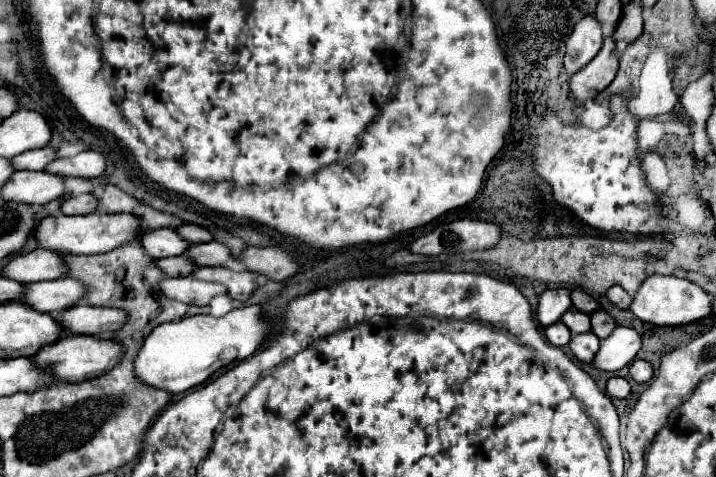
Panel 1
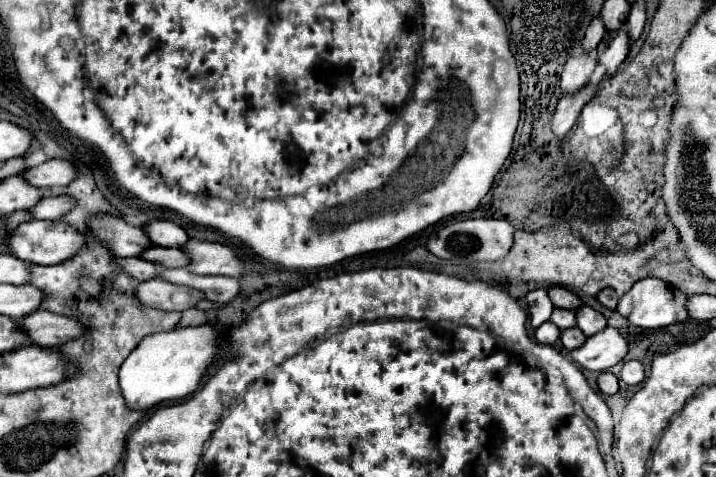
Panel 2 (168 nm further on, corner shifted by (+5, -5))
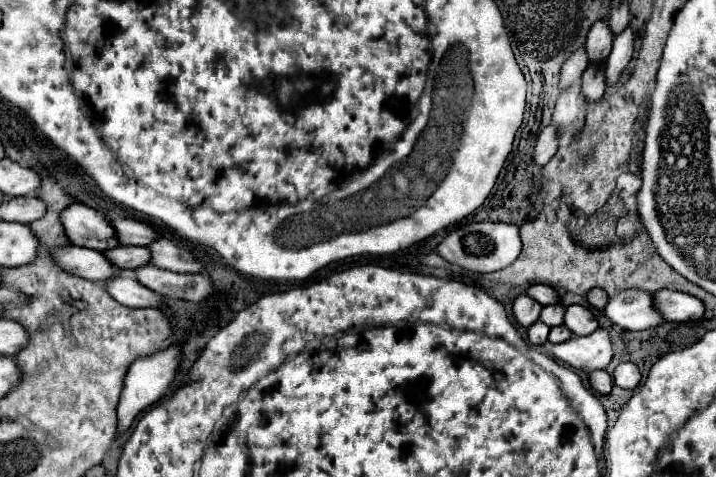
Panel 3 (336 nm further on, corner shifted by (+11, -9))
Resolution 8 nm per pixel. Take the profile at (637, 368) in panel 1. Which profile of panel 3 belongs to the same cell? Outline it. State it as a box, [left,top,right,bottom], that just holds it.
[613,363,641,389]

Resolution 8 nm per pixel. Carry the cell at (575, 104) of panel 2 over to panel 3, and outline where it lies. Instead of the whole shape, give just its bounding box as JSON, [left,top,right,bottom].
[533,123,559,165]

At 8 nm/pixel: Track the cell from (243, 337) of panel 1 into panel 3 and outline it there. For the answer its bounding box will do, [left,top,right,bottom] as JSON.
[117,347,181,431]

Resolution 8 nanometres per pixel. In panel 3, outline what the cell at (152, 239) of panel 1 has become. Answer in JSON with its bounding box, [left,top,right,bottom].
[61,203,121,253]

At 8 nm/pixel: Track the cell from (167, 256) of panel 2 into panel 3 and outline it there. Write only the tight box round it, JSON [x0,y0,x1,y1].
[105,247,151,269]

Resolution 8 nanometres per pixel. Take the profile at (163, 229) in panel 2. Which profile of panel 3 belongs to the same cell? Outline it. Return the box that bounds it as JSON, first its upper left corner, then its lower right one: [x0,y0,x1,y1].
[113,219,159,247]

